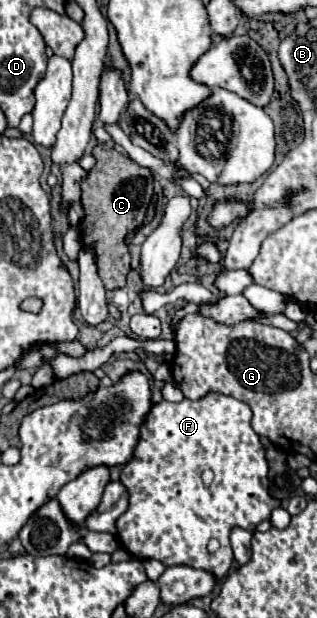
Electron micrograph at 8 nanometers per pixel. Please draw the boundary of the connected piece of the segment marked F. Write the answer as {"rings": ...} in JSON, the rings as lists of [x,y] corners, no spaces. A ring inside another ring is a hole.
{"rings":[[[207,393],[197,401],[183,399],[179,403],[155,403],[141,427],[133,459],[121,469],[121,483],[129,491],[129,509],[117,519],[117,537],[135,557],[159,559],[165,565],[205,569],[221,579],[233,563],[229,543],[231,529],[243,527],[245,531],[255,531],[255,527],[261,521],[267,521],[271,511],[281,505],[269,493],[267,471],[265,447],[261,445],[259,435],[251,429],[251,409],[243,401],[221,393]],[[205,469],[213,469],[215,473],[209,489],[201,481]],[[213,537],[219,539],[221,547],[219,551],[209,553],[207,543]]]}

